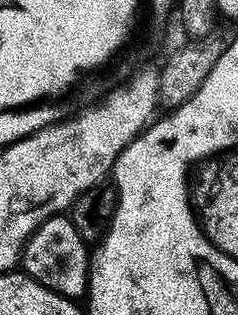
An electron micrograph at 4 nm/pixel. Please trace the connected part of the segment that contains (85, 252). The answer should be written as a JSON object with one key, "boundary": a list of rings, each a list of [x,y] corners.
{"boundary":[[[68,215],[47,218],[31,234],[31,238],[21,251],[20,267],[35,282],[55,290],[61,296],[81,298],[89,291],[89,262],[91,259],[90,245],[75,230],[72,219]]]}

